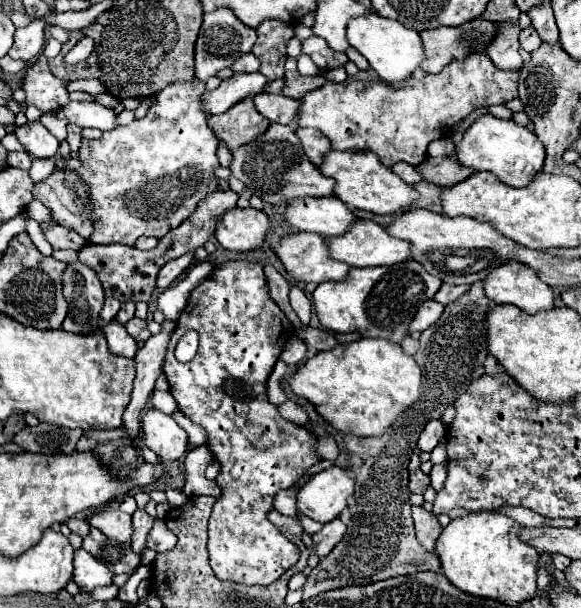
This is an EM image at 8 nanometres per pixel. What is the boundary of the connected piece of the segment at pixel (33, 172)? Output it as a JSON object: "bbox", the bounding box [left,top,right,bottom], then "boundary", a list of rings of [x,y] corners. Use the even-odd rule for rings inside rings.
{"bbox":[29,157,56,182],"boundary":[[[56,157],[47,159],[34,159],[29,170],[29,175],[33,181],[39,182],[47,178],[54,169]]]}

